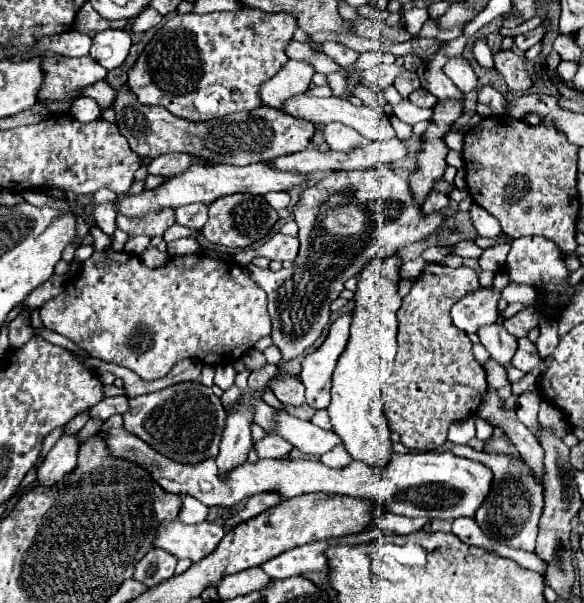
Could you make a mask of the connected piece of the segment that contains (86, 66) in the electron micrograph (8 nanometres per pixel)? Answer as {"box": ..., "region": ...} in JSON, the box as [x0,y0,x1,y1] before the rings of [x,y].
{"box":[38,52,106,98],"region":[[[42,52],[44,56],[44,84],[38,98],[76,98],[82,86],[94,84],[106,78],[106,68],[100,66],[90,55],[66,58],[60,54]]]}

